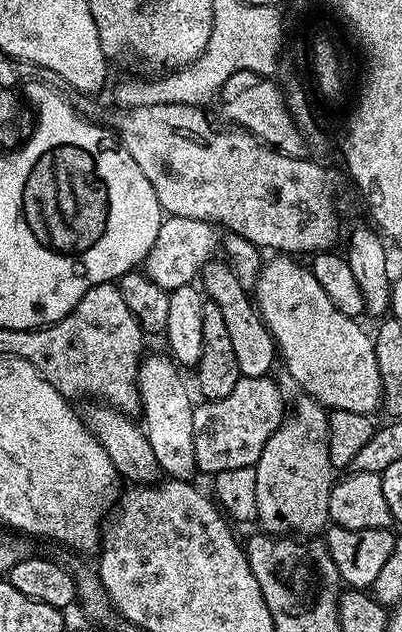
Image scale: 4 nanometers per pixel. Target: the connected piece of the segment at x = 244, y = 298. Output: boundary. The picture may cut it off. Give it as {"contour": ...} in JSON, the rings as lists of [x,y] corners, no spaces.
{"contour":[[[210,261],[203,270],[203,291],[208,302],[219,305],[219,313],[223,313],[223,322],[227,325],[227,333],[231,337],[231,346],[235,348],[235,361],[239,361],[239,369],[244,378],[268,376],[273,367],[273,359],[278,358],[277,345],[273,335],[261,320],[250,292],[239,285],[239,277],[233,268],[224,262]]]}

